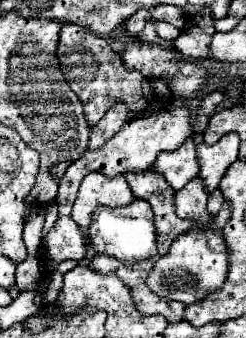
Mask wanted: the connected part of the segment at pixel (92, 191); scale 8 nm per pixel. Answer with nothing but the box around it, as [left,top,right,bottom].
[72,171,134,229]

